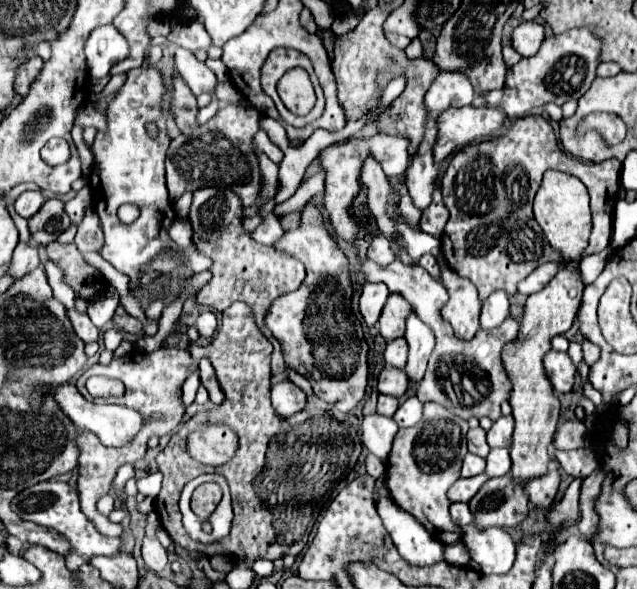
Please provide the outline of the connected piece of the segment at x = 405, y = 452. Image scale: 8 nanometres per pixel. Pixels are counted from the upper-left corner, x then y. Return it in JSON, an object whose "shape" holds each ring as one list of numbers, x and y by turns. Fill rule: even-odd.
{"shape":[[425,402,423,418,407,430,399,430,387,462,387,486,397,506,413,514,439,542,459,542,461,528,449,516,449,486,459,478,463,456,467,454,467,420,457,418,447,408]]}

